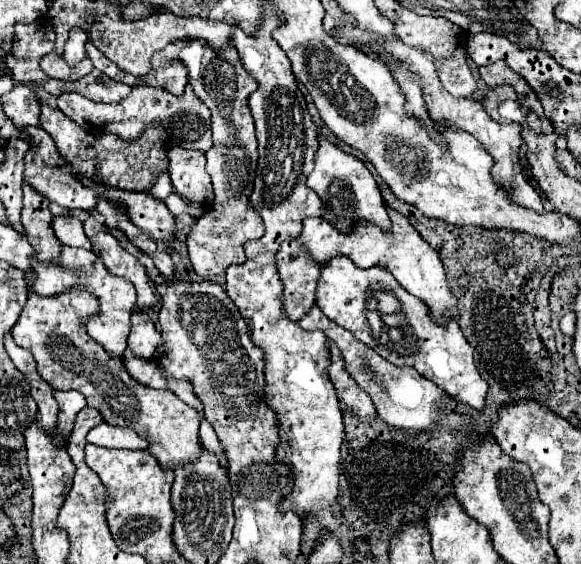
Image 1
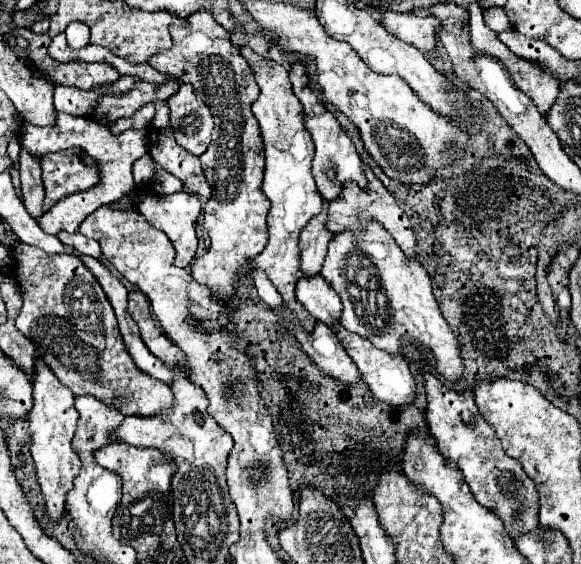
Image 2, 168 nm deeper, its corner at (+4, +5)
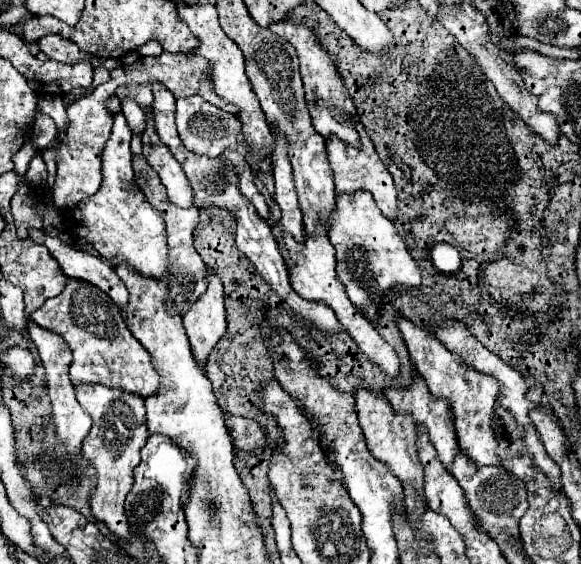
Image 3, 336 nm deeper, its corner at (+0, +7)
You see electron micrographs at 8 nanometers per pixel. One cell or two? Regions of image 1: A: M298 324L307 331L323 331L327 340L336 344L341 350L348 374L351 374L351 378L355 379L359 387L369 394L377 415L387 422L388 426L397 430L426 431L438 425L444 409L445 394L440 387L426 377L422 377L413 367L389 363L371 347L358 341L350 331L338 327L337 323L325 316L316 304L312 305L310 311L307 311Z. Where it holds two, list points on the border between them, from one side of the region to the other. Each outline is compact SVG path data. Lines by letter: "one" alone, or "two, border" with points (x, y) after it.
A: one

